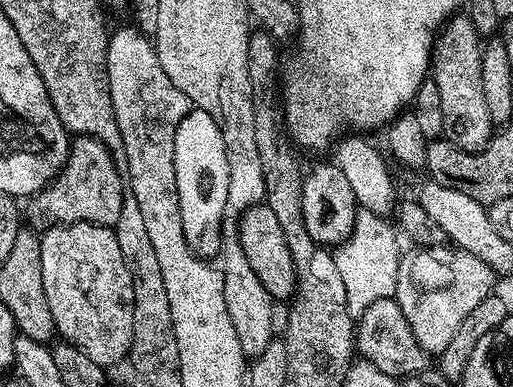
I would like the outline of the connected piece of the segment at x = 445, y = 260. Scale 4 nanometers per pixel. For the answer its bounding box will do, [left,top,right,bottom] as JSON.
[394,244,497,356]

